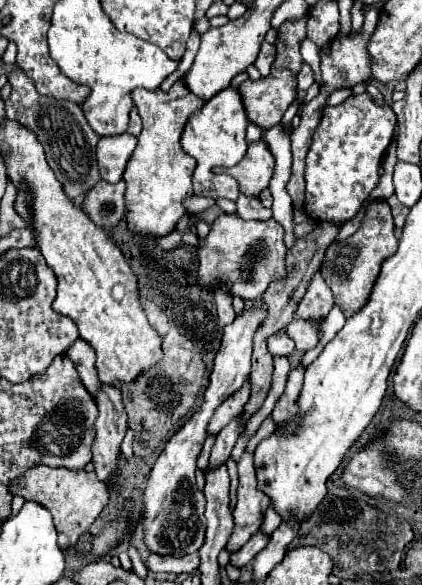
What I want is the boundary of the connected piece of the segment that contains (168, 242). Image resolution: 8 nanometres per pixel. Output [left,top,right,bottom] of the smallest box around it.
[157,231,182,250]

